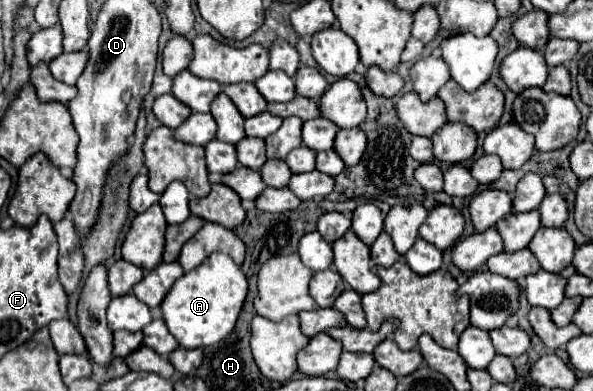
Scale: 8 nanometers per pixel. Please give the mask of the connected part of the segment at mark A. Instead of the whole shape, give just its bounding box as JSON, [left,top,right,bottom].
[161,253,247,349]

